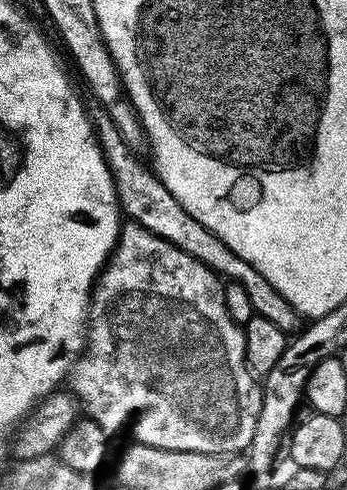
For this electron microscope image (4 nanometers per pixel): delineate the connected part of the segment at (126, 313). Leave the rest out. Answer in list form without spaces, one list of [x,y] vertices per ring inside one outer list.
[[[131,223],[121,224],[120,238],[116,240],[112,254],[108,257],[104,268],[101,269],[95,285],[92,286],[84,351],[76,360],[70,374],[71,392],[80,398],[87,416],[91,420],[97,421],[110,435],[116,435],[119,429],[125,429],[126,432],[132,433],[131,440],[133,442],[150,447],[169,449],[170,451],[198,451],[214,455],[243,454],[254,439],[258,415],[262,410],[263,391],[261,382],[248,367],[243,328],[237,321],[230,319],[230,311],[226,311],[224,287],[225,282],[220,274],[210,267],[206,267],[206,263],[194,259],[194,255],[186,255],[186,251],[174,247],[174,243],[170,243],[150,231],[146,231],[146,227]]]

